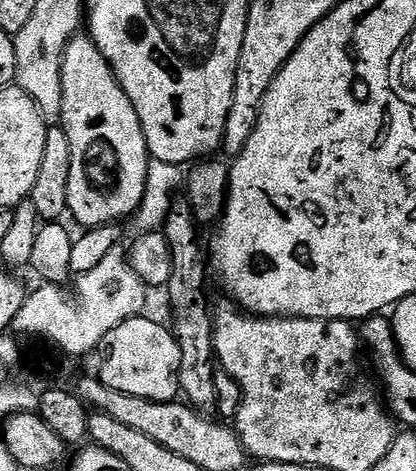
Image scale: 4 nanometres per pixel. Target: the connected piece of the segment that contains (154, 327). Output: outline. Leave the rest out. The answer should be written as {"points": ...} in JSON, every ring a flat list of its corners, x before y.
{"points":[[144,317,128,319,105,335,96,349,96,375,102,384,117,393,144,398,146,401,169,403,175,399,178,387,174,364,171,359,168,361,168,354,177,355,178,344,167,327,165,329]]}

